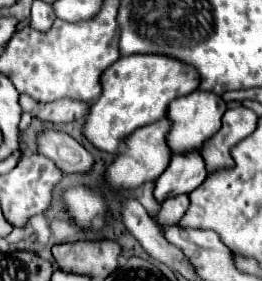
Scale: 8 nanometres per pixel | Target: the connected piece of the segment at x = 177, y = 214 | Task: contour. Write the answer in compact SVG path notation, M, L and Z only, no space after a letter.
M177 195L177 197L171 197L167 201L163 201L161 205L161 211L159 215L155 215L155 221L159 225L175 225L183 213L187 211L187 205L189 205L189 197L187 195Z

